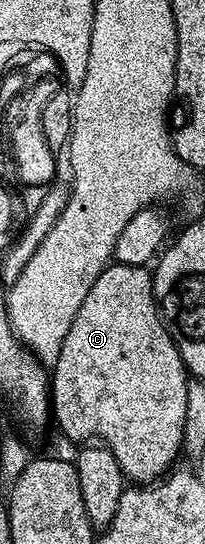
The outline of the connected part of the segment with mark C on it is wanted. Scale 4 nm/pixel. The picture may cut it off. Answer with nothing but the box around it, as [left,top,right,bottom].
[49,262,189,482]

